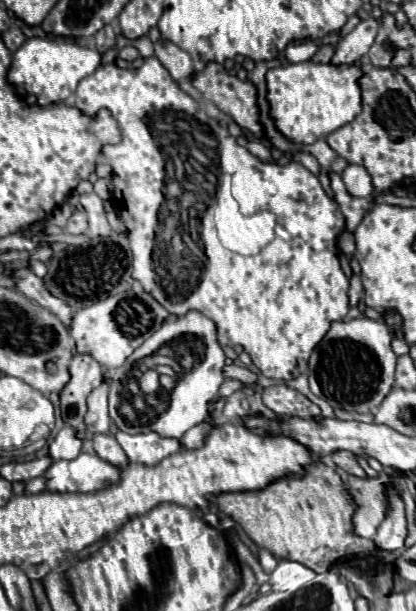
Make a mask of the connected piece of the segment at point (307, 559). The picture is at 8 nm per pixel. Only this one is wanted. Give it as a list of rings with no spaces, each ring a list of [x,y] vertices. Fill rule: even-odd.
[[[321,461],[305,465],[307,475],[285,475],[259,491],[219,493],[219,511],[237,521],[251,541],[271,551],[277,559],[291,559],[323,573],[337,559],[373,551],[373,541],[351,533],[351,515],[355,505],[333,467]]]

